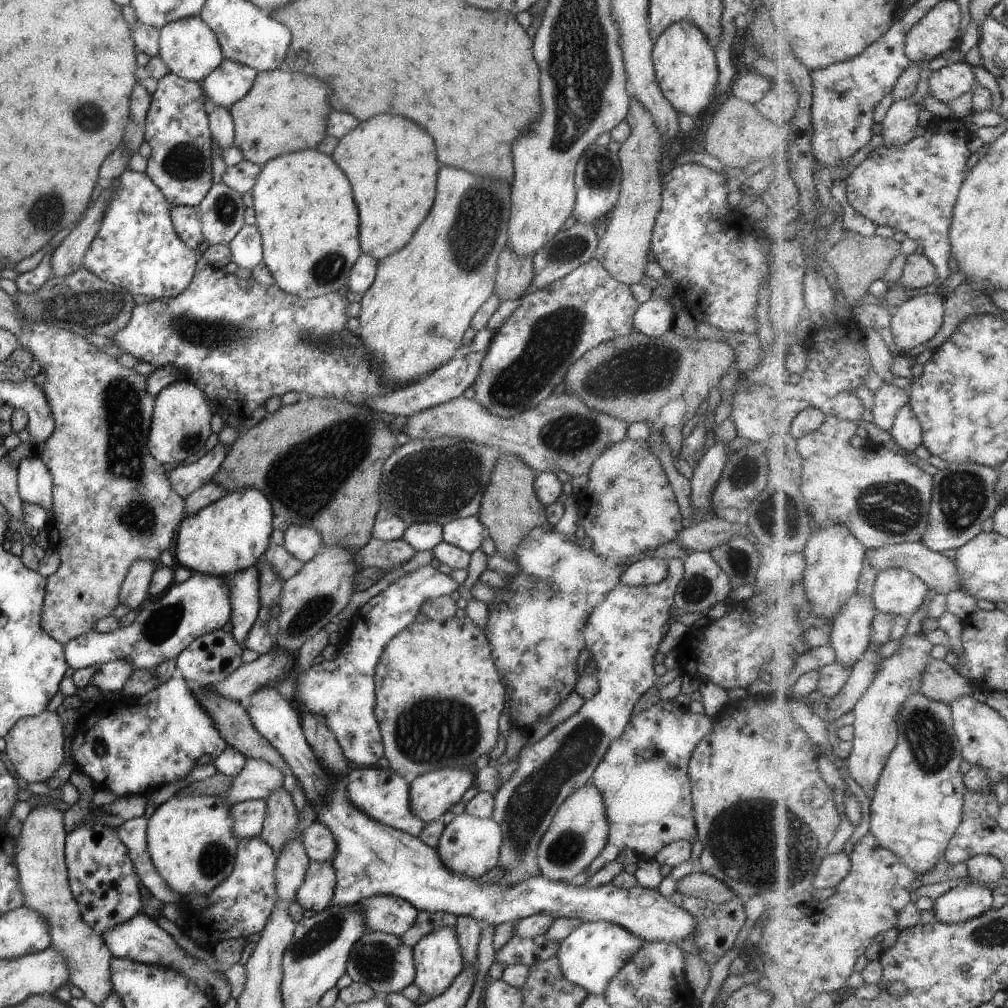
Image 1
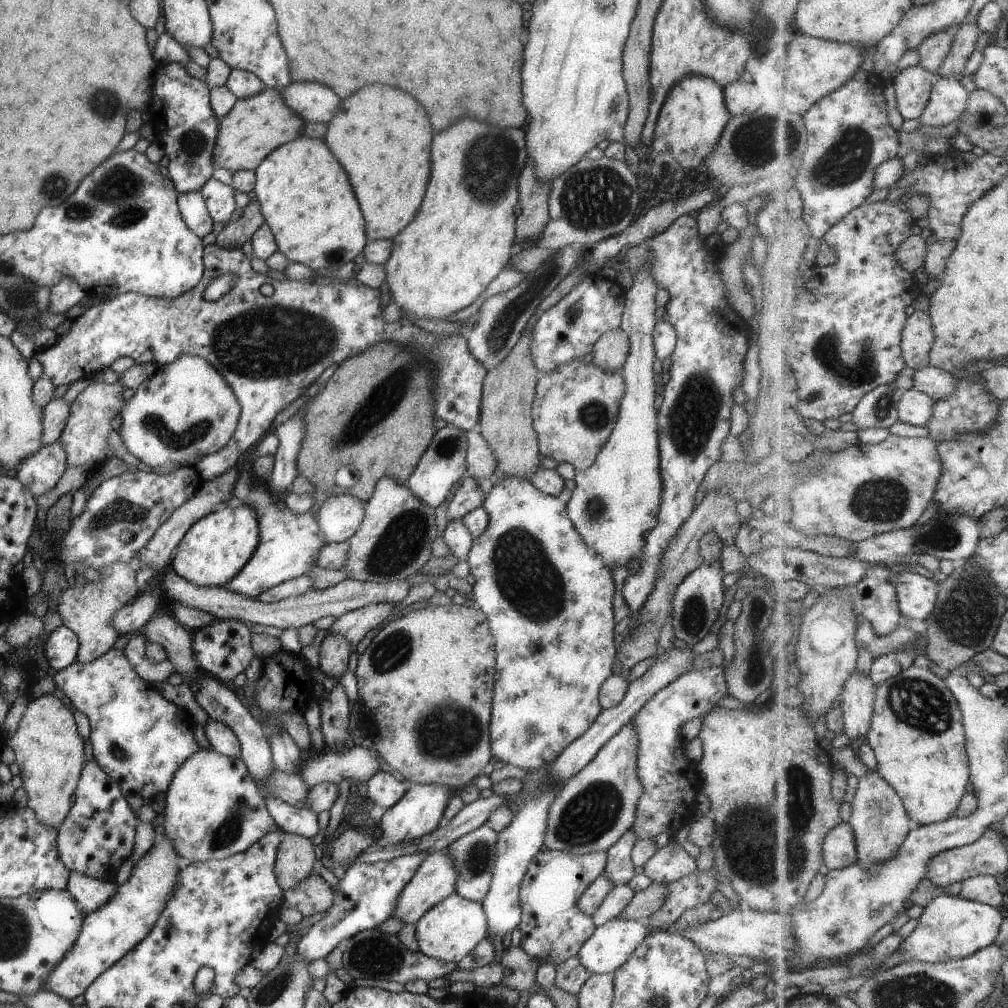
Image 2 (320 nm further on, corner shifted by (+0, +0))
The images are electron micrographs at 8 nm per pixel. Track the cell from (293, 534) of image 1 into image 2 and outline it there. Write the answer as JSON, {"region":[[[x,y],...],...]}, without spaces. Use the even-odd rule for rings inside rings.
{"region":[[[347,494],[328,497],[321,504],[315,522],[325,545],[343,542],[355,534],[357,524],[363,518],[363,506],[363,501]]]}

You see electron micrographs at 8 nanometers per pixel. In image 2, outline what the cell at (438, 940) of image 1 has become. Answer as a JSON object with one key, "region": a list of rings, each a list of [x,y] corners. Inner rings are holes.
{"region":[[[451,892],[450,896],[429,908],[414,926],[418,951],[447,964],[459,963],[487,933],[481,903],[469,902],[455,892]]]}

